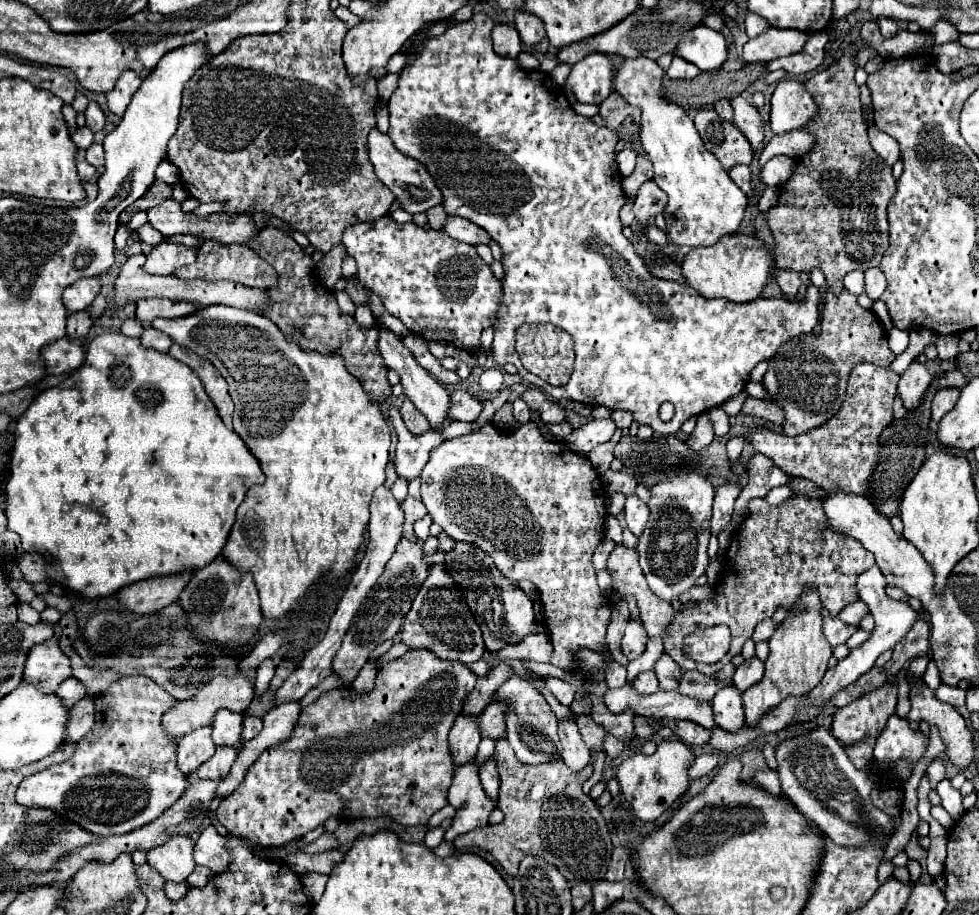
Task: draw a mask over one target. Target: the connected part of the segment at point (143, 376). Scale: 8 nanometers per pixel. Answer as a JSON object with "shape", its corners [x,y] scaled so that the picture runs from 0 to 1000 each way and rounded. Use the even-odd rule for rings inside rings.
{"shape":[[[105,365],[93,372],[89,380],[89,393],[83,404],[75,407],[56,424],[42,428],[32,439],[28,450],[19,457],[17,483],[11,503],[11,522],[5,533],[5,560],[9,566],[9,579],[21,586],[23,601],[38,603],[48,614],[52,614],[48,625],[54,637],[73,647],[81,647],[87,654],[105,654],[136,636],[150,634],[156,630],[201,625],[201,621],[207,621],[209,616],[220,612],[234,588],[236,575],[240,570],[240,560],[250,546],[252,536],[260,529],[269,529],[269,525],[271,520],[265,511],[265,505],[260,503],[260,498],[256,498],[252,487],[248,487],[248,481],[238,470],[230,468],[203,411],[199,411],[199,407],[191,398],[177,393],[173,387],[148,383],[140,369],[128,369],[124,365]]]}

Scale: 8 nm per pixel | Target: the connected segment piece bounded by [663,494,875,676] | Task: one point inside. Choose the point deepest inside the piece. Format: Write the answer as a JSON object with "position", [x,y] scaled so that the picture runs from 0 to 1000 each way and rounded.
{"position":[797,601]}

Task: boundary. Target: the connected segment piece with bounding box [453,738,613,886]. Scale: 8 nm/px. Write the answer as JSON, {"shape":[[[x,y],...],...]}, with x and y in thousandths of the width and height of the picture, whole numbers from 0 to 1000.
{"shape":[[[518,807],[506,811],[504,828],[512,850],[510,885],[516,894],[512,901],[497,901],[467,914],[463,920],[465,927],[487,925],[502,931],[520,957],[526,957],[530,942],[544,933],[559,940],[565,949],[571,949],[583,968],[589,964],[608,966],[616,962],[622,949],[626,922],[618,894],[604,870],[593,863],[596,855],[606,844],[606,835],[593,844],[583,844],[575,831],[565,831],[561,835],[530,835]]]}

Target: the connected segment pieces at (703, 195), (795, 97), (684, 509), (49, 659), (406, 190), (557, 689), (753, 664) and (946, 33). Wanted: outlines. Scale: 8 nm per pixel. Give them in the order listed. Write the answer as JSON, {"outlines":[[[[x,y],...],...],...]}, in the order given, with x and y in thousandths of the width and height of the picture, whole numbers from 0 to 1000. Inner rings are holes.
{"outlines":[[[[640,63],[630,74],[628,98],[642,114],[655,118],[655,160],[669,181],[669,201],[683,216],[677,232],[681,258],[694,269],[726,269],[741,256],[755,254],[763,227],[763,214],[749,201],[734,175],[720,164],[704,125],[675,105],[677,83],[679,79],[669,66]]],[[[812,86],[794,91],[788,107],[788,142],[790,146],[818,142],[828,136],[837,118],[822,92]]],[[[694,516],[685,525],[671,527],[665,533],[663,557],[665,568],[653,586],[653,616],[661,632],[663,643],[677,656],[694,656],[698,647],[710,640],[710,634],[722,623],[722,597],[724,597],[724,568],[728,551],[728,529],[714,516]]],[[[52,697],[36,704],[23,730],[23,745],[40,748],[44,756],[56,756],[58,750],[73,739],[73,721],[62,713],[60,699]]],[[[379,142],[375,164],[377,164],[377,175],[383,184],[383,192],[403,212],[403,216],[410,221],[412,230],[416,230],[420,234],[426,234],[426,232],[438,230],[440,225],[450,223],[448,205],[440,197],[436,184],[432,179],[428,179],[428,175],[422,175],[420,170],[410,168],[395,146],[389,146],[387,142]]],[[[555,739],[561,756],[575,769],[575,772],[583,772],[585,767],[585,761],[587,761],[587,754],[583,752],[583,748],[579,748],[577,743],[571,743],[571,741],[565,741],[565,739]]],[[[771,717],[771,719],[767,719],[767,721],[761,721],[761,723],[751,732],[749,748],[751,748],[753,754],[761,756],[761,754],[767,752],[769,748],[773,748],[777,741],[779,741],[779,723]]],[[[959,22],[957,26],[953,26],[951,31],[945,31],[943,35],[945,37],[951,37],[951,44],[953,44],[955,50],[965,48],[965,46],[969,46],[969,44],[973,44],[973,42],[980,39],[980,35],[975,33],[975,28],[973,26],[967,26],[963,22]]]]}

